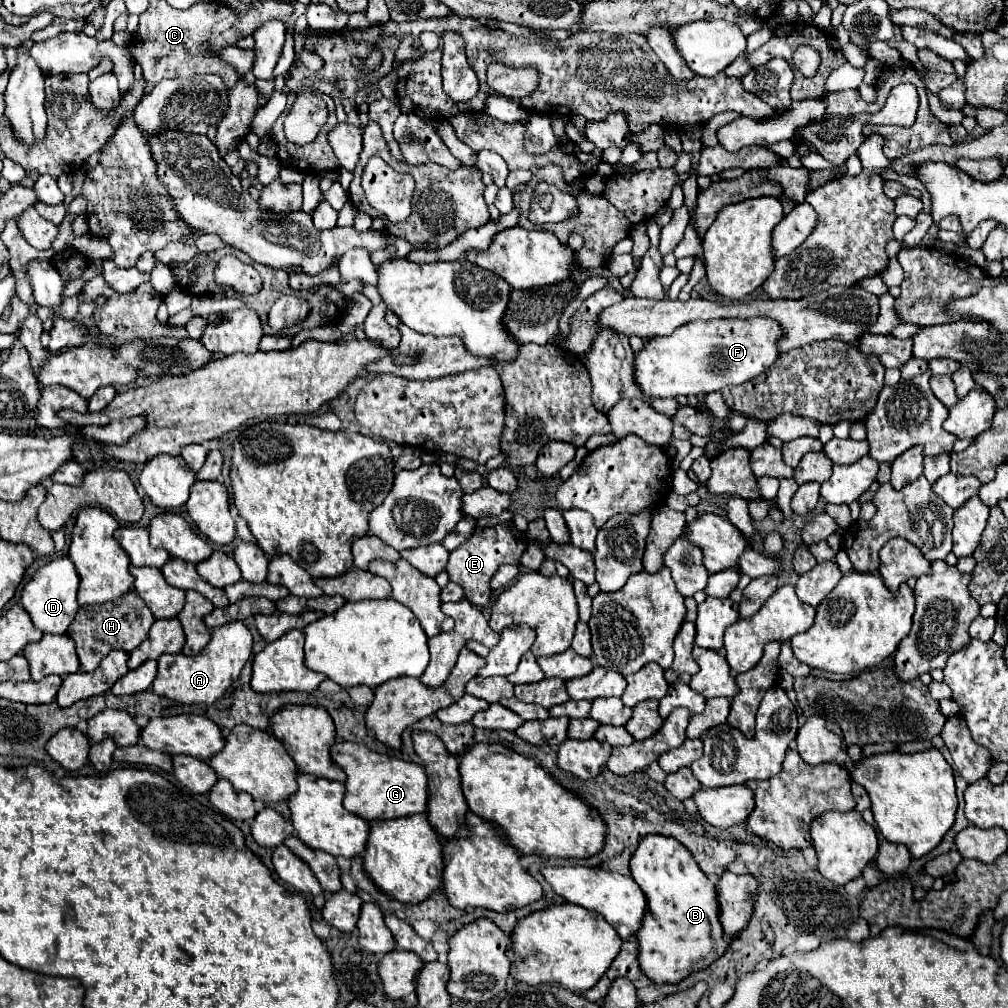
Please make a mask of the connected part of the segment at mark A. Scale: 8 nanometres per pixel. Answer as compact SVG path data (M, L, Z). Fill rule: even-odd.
M229 622L211 632L211 640L205 650L201 650L195 656L185 654L163 654L159 662L157 678L153 680L153 690L159 696L171 698L181 704L213 704L219 700L225 690L233 684L233 680L239 678L241 668L251 656L253 648L253 636L249 628L241 622Z

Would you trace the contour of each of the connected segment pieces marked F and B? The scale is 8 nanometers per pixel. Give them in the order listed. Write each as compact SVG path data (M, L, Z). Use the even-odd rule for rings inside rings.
M725 318L725 320L709 320L709 322L691 322L679 326L669 336L649 336L649 342L643 344L639 352L635 352L635 384L643 390L645 398L677 398L677 396L697 396L721 390L731 384L747 382L755 378L763 370L767 370L775 358L779 356L775 342L779 340L779 324L771 318Z
M647 834L639 840L629 868L647 898L647 910L637 932L637 962L647 978L659 984L677 984L689 974L707 968L725 952L727 942L715 942L717 936L721 938L715 884L707 880L681 842Z

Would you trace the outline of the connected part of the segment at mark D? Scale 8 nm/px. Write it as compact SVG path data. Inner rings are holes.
M61 556L45 566L41 566L33 578L23 586L19 604L29 612L33 624L41 630L41 632L49 632L49 634L65 634L71 620L75 618L75 612L79 608L77 604L77 586L79 586L79 578L77 578L77 570L73 566L73 562L67 556Z

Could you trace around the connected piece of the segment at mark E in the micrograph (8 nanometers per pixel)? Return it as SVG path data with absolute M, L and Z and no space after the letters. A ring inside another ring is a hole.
M511 520L497 522L495 526L477 526L469 540L465 540L457 550L449 554L445 566L449 580L457 582L465 590L465 598L475 606L485 606L491 600L491 578L501 564L519 564L525 550L525 536L513 526Z

